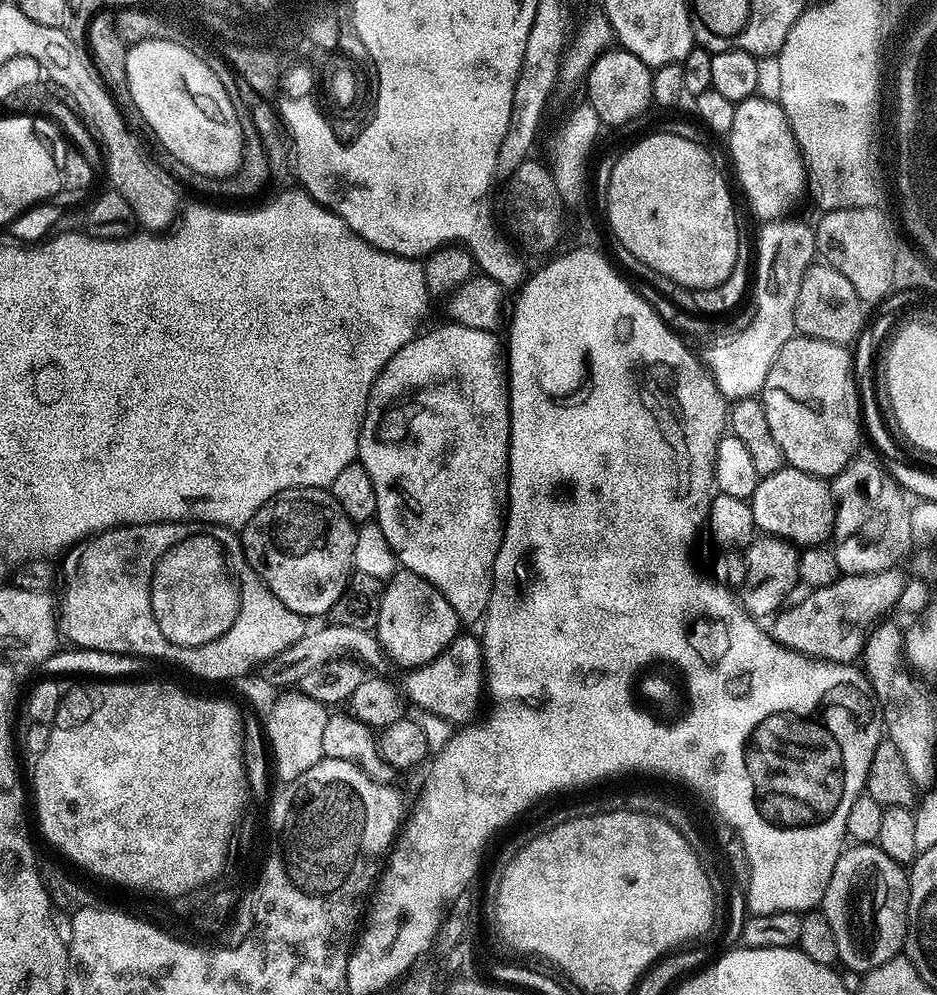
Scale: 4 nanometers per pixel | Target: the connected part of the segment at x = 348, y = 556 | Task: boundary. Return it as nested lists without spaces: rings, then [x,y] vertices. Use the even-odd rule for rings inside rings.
[[[291,488],[263,504],[242,530],[242,543],[246,562],[274,590],[290,610],[299,616],[311,618],[331,613],[334,602],[346,590],[354,571],[354,548],[357,525],[338,506],[331,491],[322,488]]]

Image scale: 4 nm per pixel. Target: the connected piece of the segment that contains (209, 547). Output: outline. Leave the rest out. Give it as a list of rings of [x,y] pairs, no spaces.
[[[201,532],[187,536],[182,542],[172,546],[166,554],[157,557],[152,570],[151,604],[158,628],[169,644],[180,648],[197,648],[218,639],[234,624],[240,601],[240,587],[231,572],[227,552],[212,535]]]

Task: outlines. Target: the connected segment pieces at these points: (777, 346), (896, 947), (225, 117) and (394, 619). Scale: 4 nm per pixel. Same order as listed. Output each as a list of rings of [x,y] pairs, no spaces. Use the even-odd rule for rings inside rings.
[[[792,219],[769,220],[759,225],[756,272],[754,268],[756,309],[748,325],[739,329],[740,340],[729,335],[708,353],[703,353],[703,363],[725,401],[745,400],[760,393],[764,389],[766,374],[770,374],[770,366],[774,366],[774,358],[778,358],[782,346],[797,335],[794,306],[798,302],[798,286],[802,286],[804,271],[817,259],[818,253],[815,227],[811,223],[803,224],[800,220]]]
[[[853,843],[841,851],[826,886],[822,911],[834,930],[844,968],[863,974],[901,955],[908,933],[908,877],[902,865],[876,844]]]
[[[148,40],[129,47],[126,54],[126,82],[134,106],[146,118],[152,136],[168,147],[177,165],[197,172],[201,178],[232,176],[244,161],[244,139],[240,116],[234,114],[234,102],[229,85],[220,81],[220,73],[211,68],[198,54],[192,54],[175,42]]]
[[[397,570],[384,585],[382,606],[374,635],[380,641],[385,657],[389,656],[404,670],[420,668],[447,650],[461,631],[462,625],[454,606],[426,578],[413,572]]]

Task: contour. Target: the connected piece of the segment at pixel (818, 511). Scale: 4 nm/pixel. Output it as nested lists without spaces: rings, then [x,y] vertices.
[[[785,466],[769,476],[761,476],[751,498],[757,529],[769,536],[781,536],[797,546],[824,546],[836,527],[836,506],[827,479],[811,476],[791,466]]]

